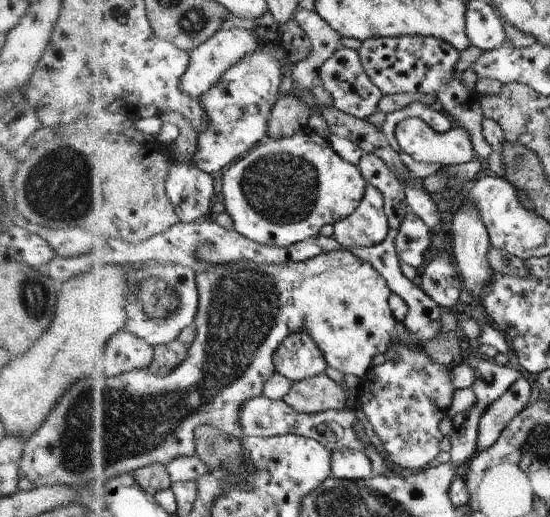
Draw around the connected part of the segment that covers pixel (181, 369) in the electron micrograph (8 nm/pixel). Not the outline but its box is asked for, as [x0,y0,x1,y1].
[18,249,419,489]

